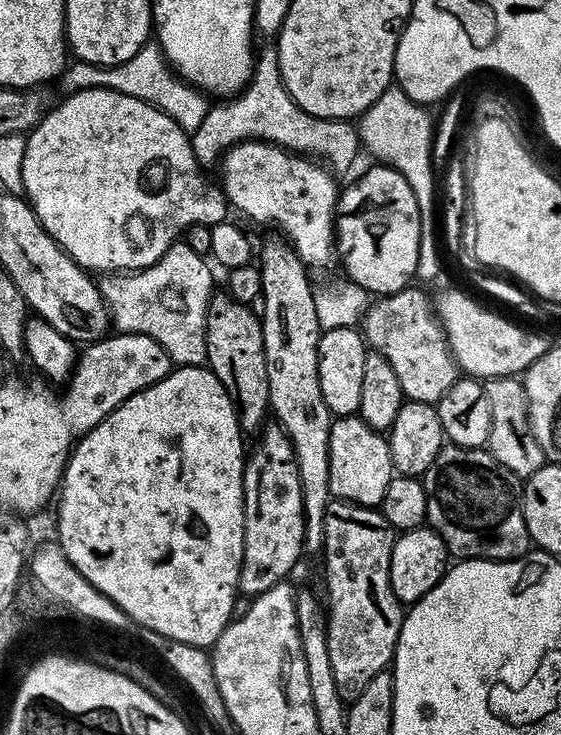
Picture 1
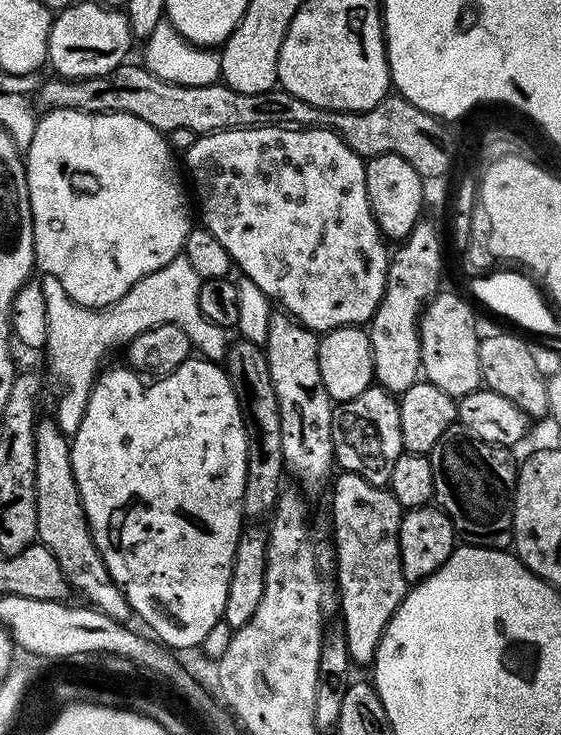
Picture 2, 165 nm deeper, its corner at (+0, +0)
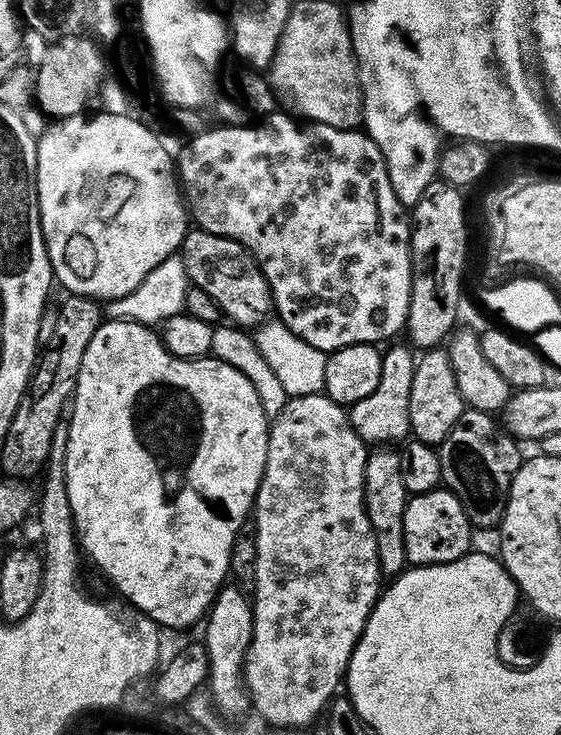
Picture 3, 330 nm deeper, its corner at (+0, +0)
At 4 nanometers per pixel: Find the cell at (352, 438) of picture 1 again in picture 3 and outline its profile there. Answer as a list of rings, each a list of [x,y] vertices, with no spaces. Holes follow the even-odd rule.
[[[407,343],[395,344],[388,346],[393,348],[383,349],[378,390],[362,398],[362,402],[354,402],[347,409],[349,424],[369,446],[392,446],[397,443],[395,440],[403,441],[409,435],[410,386],[414,382],[417,357]]]

